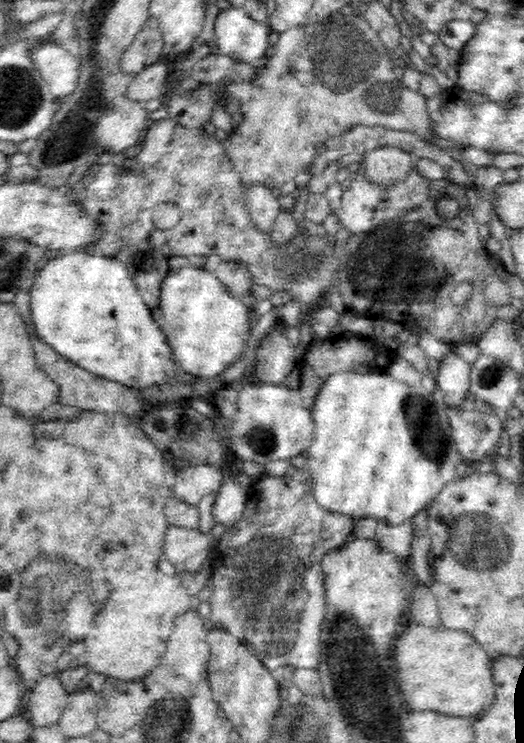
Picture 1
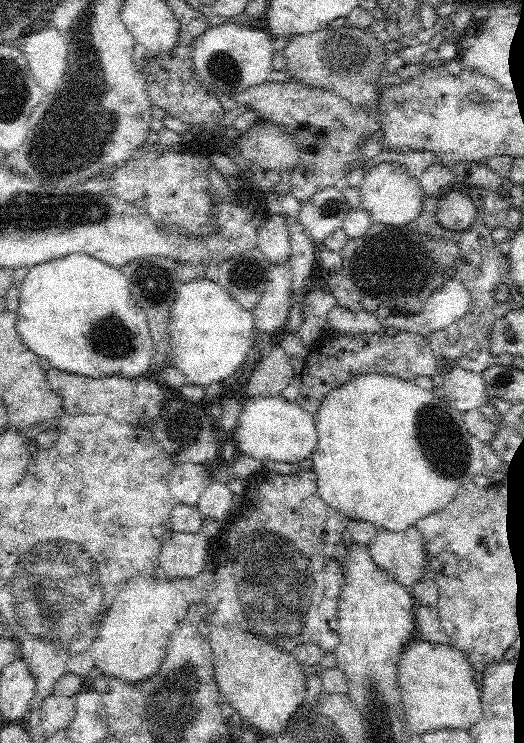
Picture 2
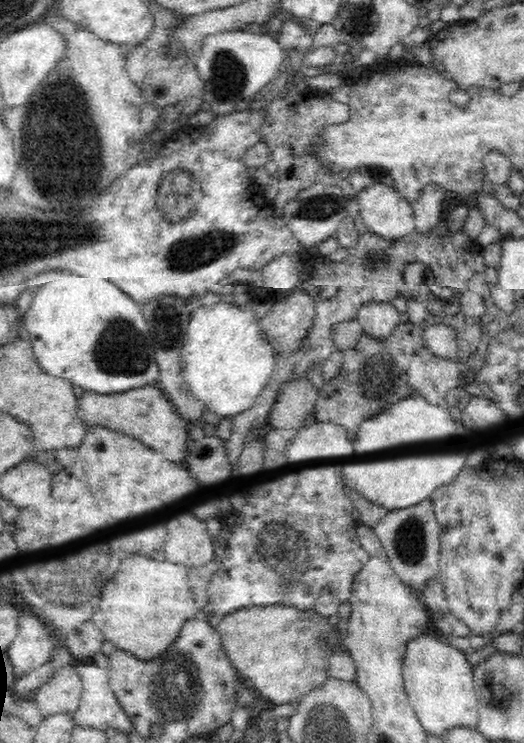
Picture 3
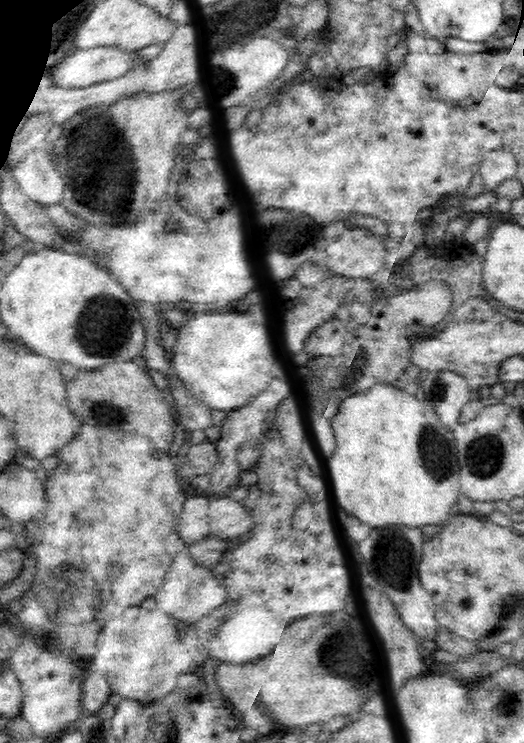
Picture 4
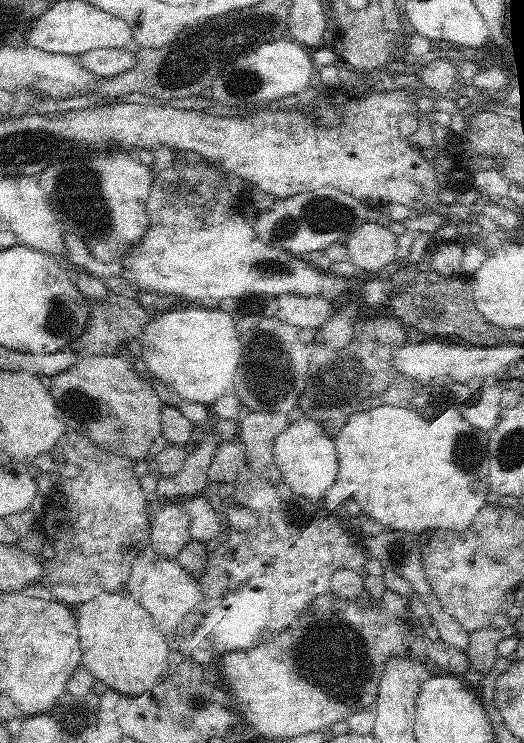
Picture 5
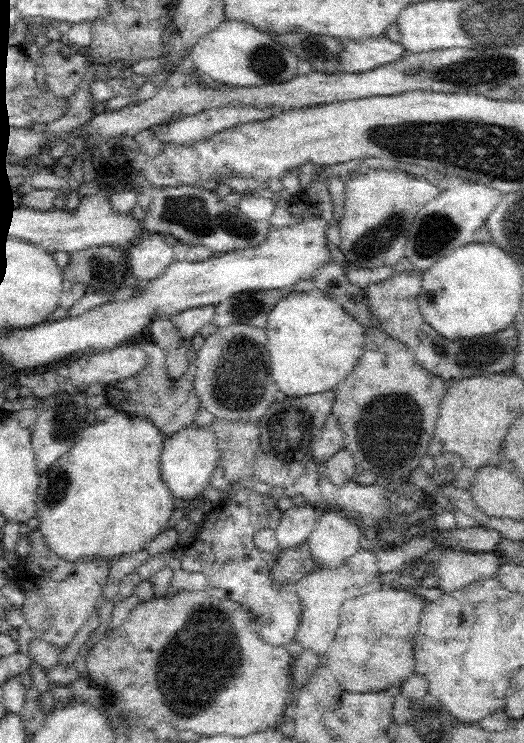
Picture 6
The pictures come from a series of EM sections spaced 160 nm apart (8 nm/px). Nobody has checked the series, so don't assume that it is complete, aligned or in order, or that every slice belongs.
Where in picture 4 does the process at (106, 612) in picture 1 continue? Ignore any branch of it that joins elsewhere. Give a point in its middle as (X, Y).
(140, 655)

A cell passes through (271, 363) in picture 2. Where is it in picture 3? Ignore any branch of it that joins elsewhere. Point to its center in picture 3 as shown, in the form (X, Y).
(295, 405)

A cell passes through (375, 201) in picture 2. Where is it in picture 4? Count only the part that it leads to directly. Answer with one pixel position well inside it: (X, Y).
(356, 255)

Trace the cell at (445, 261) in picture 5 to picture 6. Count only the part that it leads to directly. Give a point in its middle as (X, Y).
(99, 269)

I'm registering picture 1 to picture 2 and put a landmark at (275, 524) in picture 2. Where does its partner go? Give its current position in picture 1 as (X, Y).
(277, 529)

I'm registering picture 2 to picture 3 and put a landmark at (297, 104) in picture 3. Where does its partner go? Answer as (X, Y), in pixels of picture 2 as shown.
(305, 99)

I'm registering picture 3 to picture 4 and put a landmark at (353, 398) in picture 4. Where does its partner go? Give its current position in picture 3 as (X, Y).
(388, 424)

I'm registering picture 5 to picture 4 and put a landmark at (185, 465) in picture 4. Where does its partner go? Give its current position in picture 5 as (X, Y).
(165, 455)

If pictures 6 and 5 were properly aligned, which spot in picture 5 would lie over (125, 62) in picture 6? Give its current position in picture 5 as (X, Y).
(382, 84)

